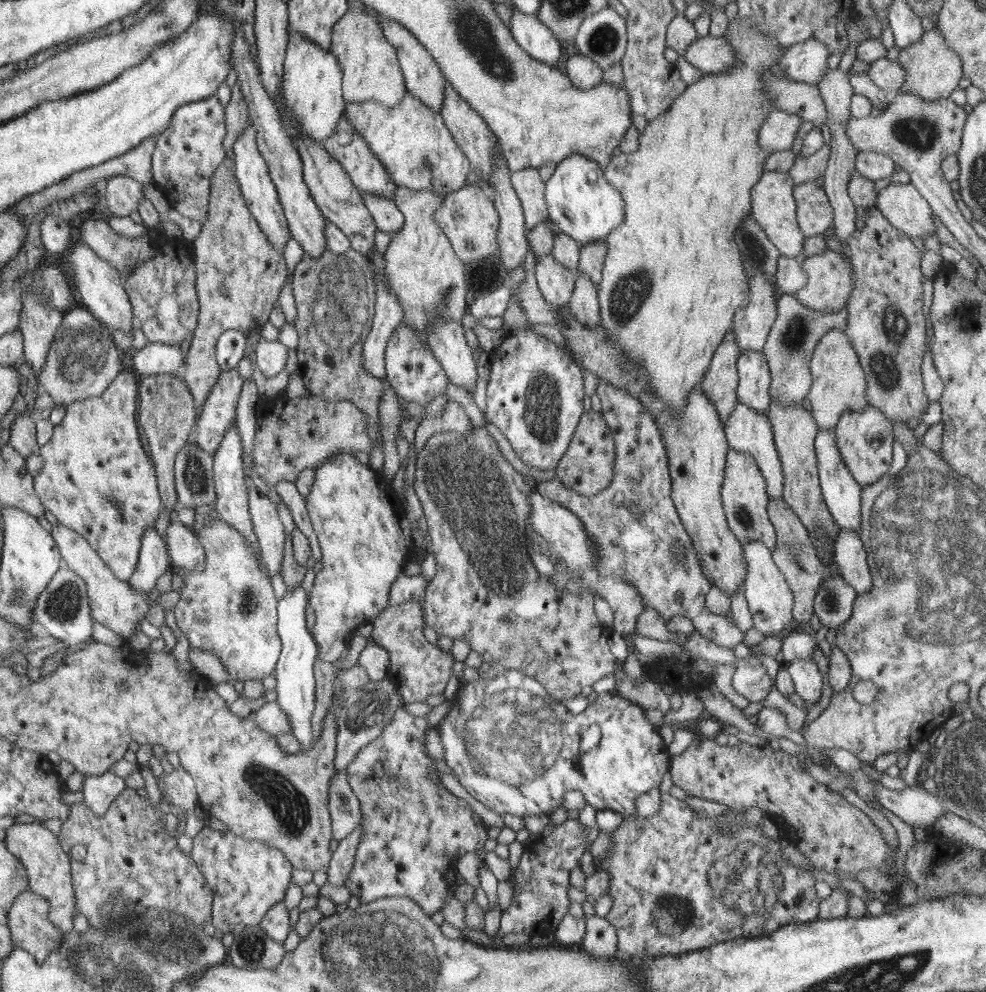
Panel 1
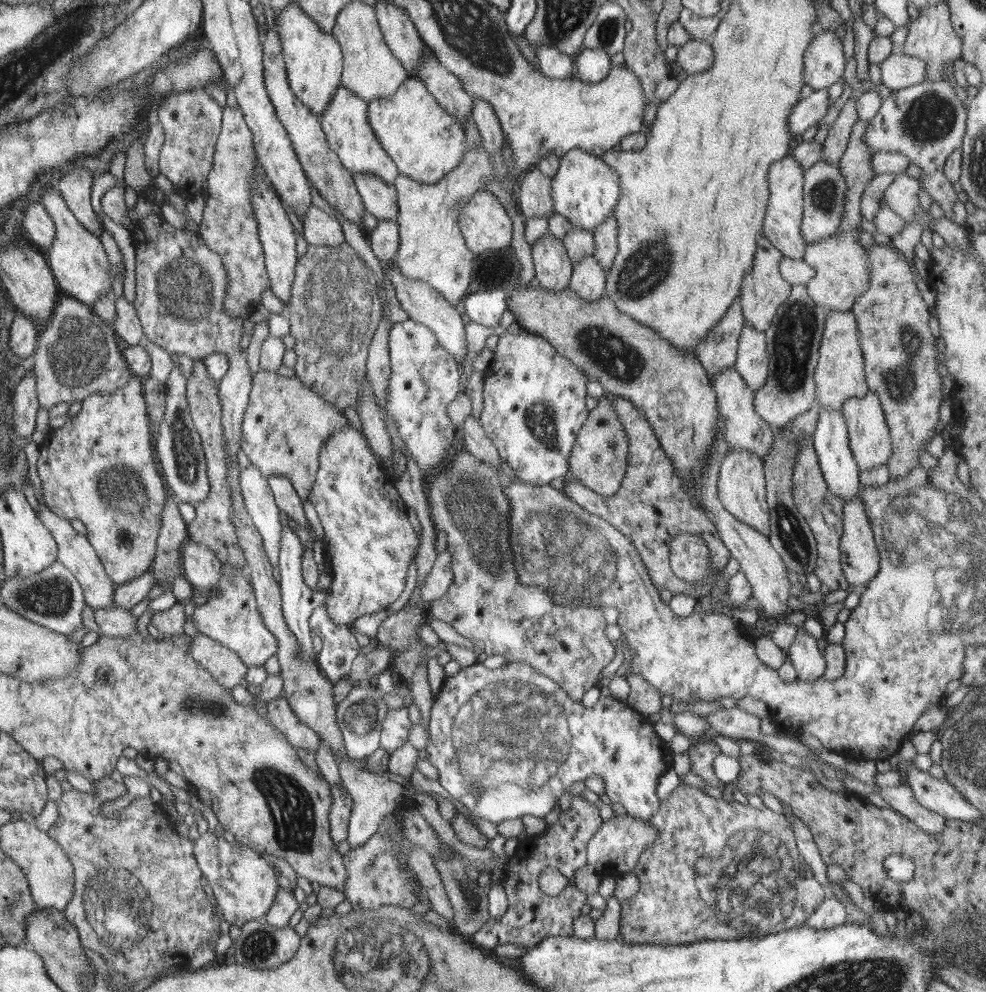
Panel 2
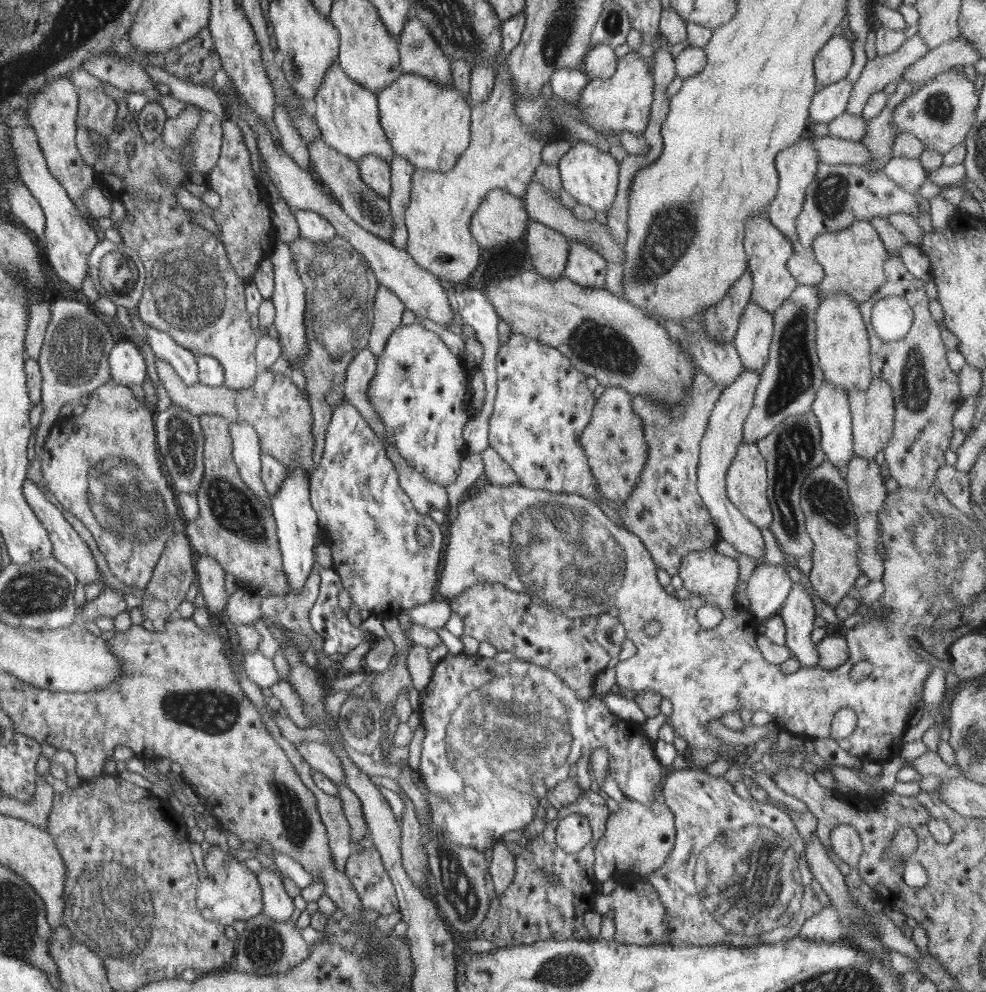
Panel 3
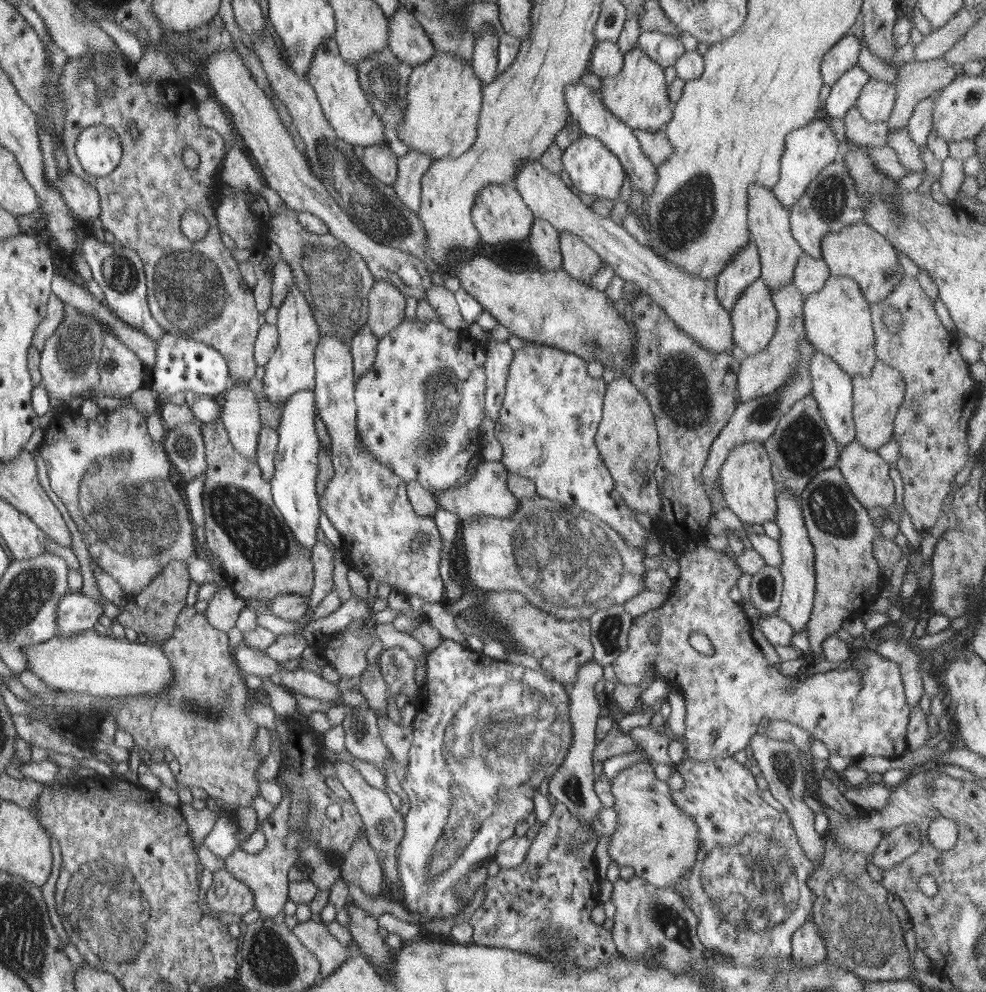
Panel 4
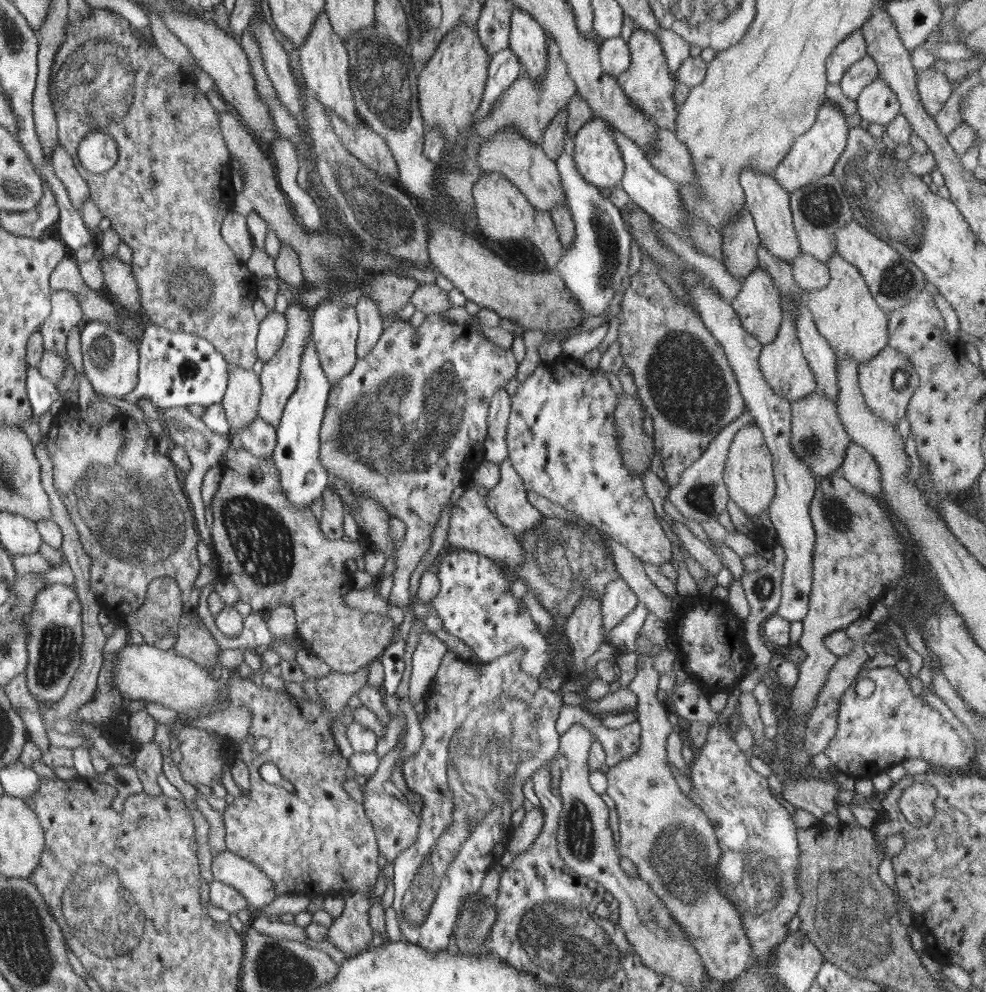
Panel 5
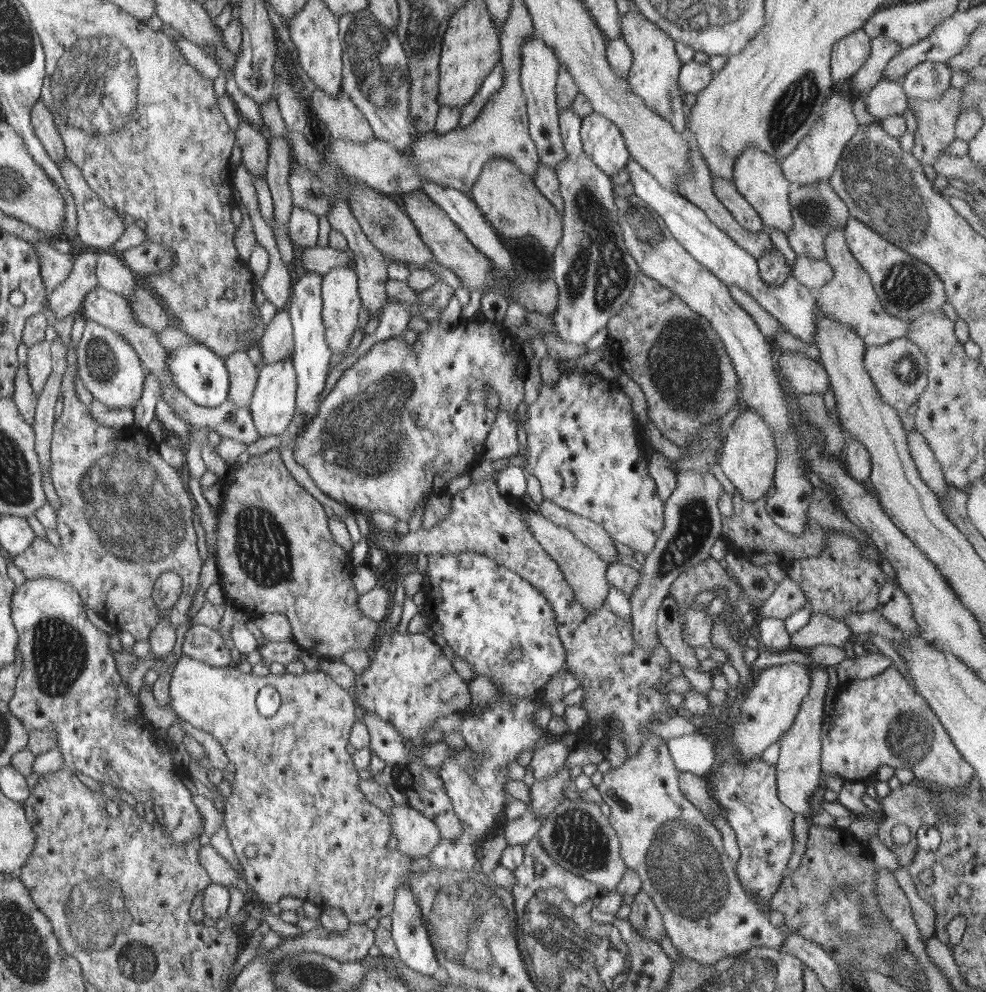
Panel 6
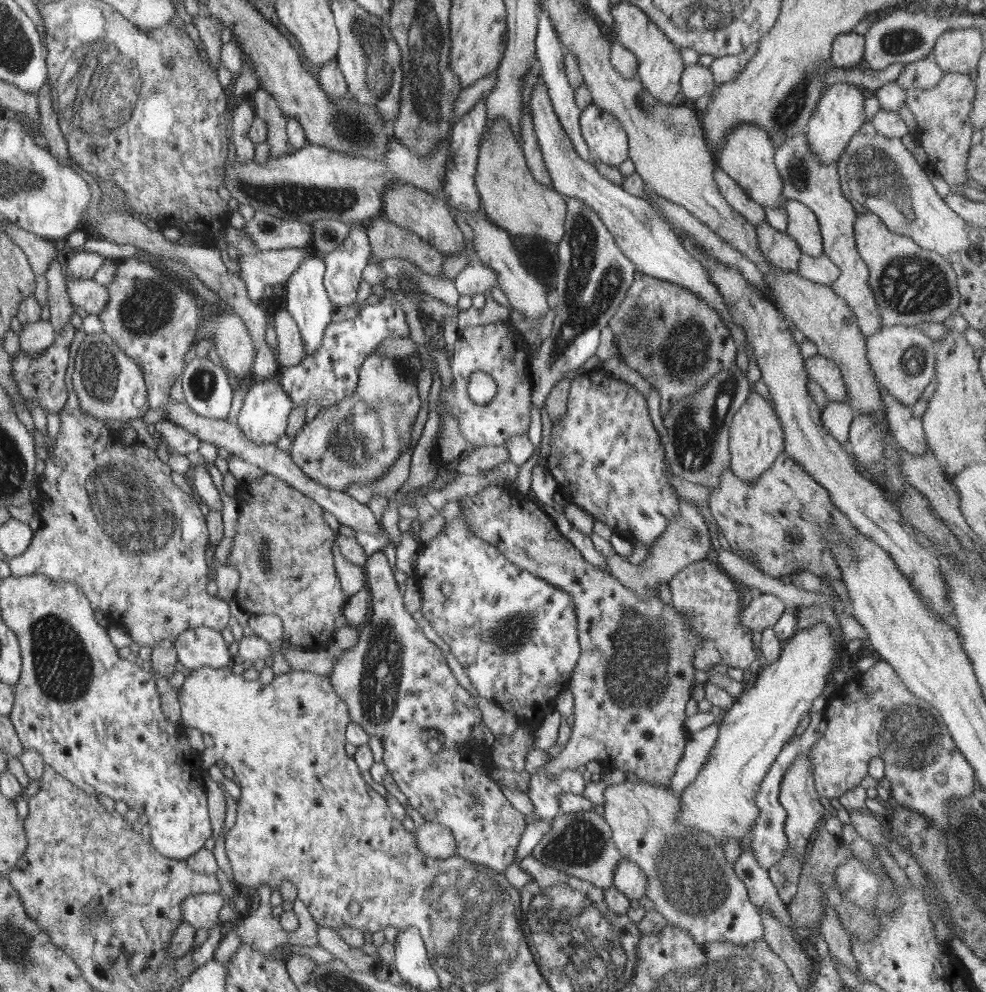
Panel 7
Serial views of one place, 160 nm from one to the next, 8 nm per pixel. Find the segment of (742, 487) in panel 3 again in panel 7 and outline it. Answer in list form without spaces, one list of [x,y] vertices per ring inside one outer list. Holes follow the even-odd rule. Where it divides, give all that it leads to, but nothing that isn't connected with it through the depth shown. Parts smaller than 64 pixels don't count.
[[[750,392],[744,404],[736,411],[729,428],[729,450],[731,454],[730,469],[744,484],[752,484],[768,470],[777,459],[777,456],[785,451],[785,434],[774,408],[770,401],[762,397],[759,393]]]

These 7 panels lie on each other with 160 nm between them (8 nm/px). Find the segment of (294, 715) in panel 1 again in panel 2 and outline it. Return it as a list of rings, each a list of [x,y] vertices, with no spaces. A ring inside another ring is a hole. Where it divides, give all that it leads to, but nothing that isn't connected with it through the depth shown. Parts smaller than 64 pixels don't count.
[[[281,523],[282,538],[280,539],[280,554],[279,554],[279,569],[280,569],[280,583],[281,591],[281,607],[283,615],[288,625],[289,631],[292,631],[295,638],[298,639],[299,648],[297,651],[301,659],[310,661],[316,659],[316,653],[312,650],[312,636],[310,635],[311,628],[309,625],[309,618],[312,616],[313,610],[322,602],[325,602],[330,593],[318,589],[310,589],[303,577],[303,554],[304,547],[298,537],[298,532],[295,529],[288,527]]]

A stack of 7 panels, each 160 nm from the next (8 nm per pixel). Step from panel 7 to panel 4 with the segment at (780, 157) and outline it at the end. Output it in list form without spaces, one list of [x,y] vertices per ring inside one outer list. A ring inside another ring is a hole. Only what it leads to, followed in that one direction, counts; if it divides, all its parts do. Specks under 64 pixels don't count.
[[[829,275],[826,284],[816,292],[805,296],[803,318],[807,340],[814,349],[832,357],[834,362],[851,378],[872,374],[877,362],[870,303],[866,301],[860,285],[852,278],[840,275]]]

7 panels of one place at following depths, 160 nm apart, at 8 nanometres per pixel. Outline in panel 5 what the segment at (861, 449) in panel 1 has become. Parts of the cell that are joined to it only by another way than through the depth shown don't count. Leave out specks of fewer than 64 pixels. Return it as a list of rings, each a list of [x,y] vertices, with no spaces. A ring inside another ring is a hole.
[[[885,347],[871,359],[858,368],[858,384],[864,400],[876,416],[896,425],[905,416],[909,400],[920,385],[918,374],[908,357],[894,348]]]

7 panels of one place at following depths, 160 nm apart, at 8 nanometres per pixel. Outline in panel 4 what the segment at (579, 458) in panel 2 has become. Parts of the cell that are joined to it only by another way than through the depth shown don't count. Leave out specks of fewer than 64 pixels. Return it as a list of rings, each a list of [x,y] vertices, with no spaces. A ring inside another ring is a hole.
[[[620,377],[614,379],[606,388],[605,399],[603,402],[603,417],[600,421],[596,437],[594,438],[596,447],[603,459],[611,477],[614,479],[615,489],[623,496],[625,503],[638,512],[648,514],[654,520],[658,521],[663,515],[661,498],[659,497],[659,488],[654,469],[660,460],[657,428],[654,415],[647,398],[642,392],[636,389],[629,377]]]

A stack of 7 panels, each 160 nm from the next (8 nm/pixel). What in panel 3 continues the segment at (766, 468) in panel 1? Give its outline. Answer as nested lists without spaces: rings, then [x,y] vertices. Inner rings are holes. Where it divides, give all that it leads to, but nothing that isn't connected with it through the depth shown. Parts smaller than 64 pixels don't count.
[[[696,314],[683,324],[688,333],[687,352],[696,366],[718,385],[730,386],[744,370],[733,342],[718,342],[704,330],[704,314]]]

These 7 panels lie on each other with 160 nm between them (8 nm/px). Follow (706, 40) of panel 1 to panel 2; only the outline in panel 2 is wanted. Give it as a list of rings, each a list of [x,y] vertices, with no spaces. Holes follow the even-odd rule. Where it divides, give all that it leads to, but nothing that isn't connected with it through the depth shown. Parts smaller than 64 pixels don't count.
[[[690,40],[678,49],[675,62],[687,75],[704,72],[714,64],[714,51],[709,41]]]

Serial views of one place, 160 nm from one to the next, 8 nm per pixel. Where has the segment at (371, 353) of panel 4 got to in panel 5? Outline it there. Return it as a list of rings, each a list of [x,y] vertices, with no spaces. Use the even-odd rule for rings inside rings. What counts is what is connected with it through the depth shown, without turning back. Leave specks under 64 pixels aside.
[[[364,295],[356,304],[356,318],[358,318],[358,337],[355,352],[357,358],[366,356],[378,343],[386,323],[382,322],[382,314],[372,297]]]

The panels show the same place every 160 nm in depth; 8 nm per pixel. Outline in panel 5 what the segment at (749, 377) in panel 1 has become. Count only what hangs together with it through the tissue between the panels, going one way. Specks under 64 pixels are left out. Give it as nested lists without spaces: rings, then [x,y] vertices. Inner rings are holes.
[[[758,266],[748,273],[747,277],[744,277],[742,289],[731,304],[736,316],[740,318],[744,332],[754,336],[763,346],[771,344],[778,337],[783,316],[780,298],[780,289],[775,280],[762,267]]]

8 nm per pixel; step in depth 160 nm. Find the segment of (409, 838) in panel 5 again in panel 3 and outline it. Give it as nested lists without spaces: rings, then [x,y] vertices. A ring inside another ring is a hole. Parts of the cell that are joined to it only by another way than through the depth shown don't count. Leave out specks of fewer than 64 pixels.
[[[301,740],[294,742],[294,745],[312,769],[325,774],[332,783],[344,785],[346,775],[341,760],[329,745],[317,740]]]

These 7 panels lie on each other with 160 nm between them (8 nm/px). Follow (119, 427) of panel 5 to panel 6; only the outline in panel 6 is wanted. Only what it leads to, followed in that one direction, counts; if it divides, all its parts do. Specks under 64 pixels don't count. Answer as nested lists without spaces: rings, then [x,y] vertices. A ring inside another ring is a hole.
[[[72,343],[68,348],[67,353],[67,372],[64,374],[61,383],[61,395],[63,396],[63,412],[53,424],[53,440],[51,441],[51,463],[50,463],[50,480],[52,481],[54,490],[60,499],[60,506],[55,513],[57,514],[57,526],[56,530],[60,534],[60,546],[56,547],[52,545],[46,537],[36,538],[30,547],[27,548],[22,554],[16,555],[13,558],[16,566],[24,573],[26,579],[50,579],[64,580],[75,586],[77,590],[81,592],[83,599],[88,606],[100,614],[105,621],[120,631],[128,631],[134,635],[136,641],[149,640],[151,638],[151,632],[153,628],[157,627],[161,616],[159,612],[159,606],[156,604],[156,600],[153,599],[153,588],[155,587],[156,580],[159,576],[166,571],[174,571],[182,580],[182,592],[178,597],[178,600],[169,608],[169,621],[171,625],[178,628],[181,624],[187,624],[191,621],[192,617],[189,615],[189,610],[194,604],[196,598],[196,588],[198,588],[198,580],[200,580],[200,570],[202,570],[202,560],[200,560],[200,554],[198,554],[198,540],[196,540],[196,534],[194,534],[194,528],[192,528],[192,514],[194,514],[194,504],[192,504],[192,498],[190,494],[182,488],[184,482],[180,480],[178,472],[174,470],[167,462],[162,462],[160,468],[156,468],[162,484],[156,484],[156,492],[149,492],[148,496],[153,494],[158,496],[168,496],[169,494],[174,496],[184,512],[184,522],[186,522],[186,530],[184,530],[184,540],[178,542],[178,546],[168,554],[164,556],[162,560],[156,560],[156,562],[146,562],[146,564],[134,564],[134,562],[128,562],[128,560],[120,560],[116,556],[112,556],[100,542],[98,538],[94,538],[94,532],[92,532],[92,526],[88,524],[86,516],[84,516],[84,500],[82,500],[81,488],[78,488],[80,480],[82,480],[82,474],[94,466],[98,460],[100,462],[112,462],[114,460],[114,436],[104,436],[104,426],[100,426],[101,422],[98,422],[92,415],[88,407],[84,405],[80,398],[76,395],[74,389],[74,375],[76,375],[77,368],[77,351],[74,350]]]

